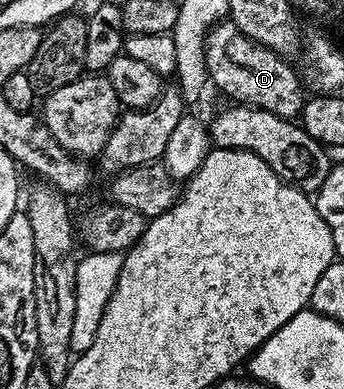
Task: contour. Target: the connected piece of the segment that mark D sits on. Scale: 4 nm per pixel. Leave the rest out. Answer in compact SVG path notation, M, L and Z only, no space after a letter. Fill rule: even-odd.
M222 20L208 34L205 51L205 71L212 88L214 85L219 92L226 93L230 97L228 99L230 102L249 105L252 109L271 111L271 115L276 117L296 118L300 114L301 108L305 106L307 93L303 88L303 81L298 70L296 73L289 64L290 62L286 58L279 56L275 51L271 51L267 47L255 43L247 35L243 35L243 31L239 31L239 27L235 27L232 20Z

